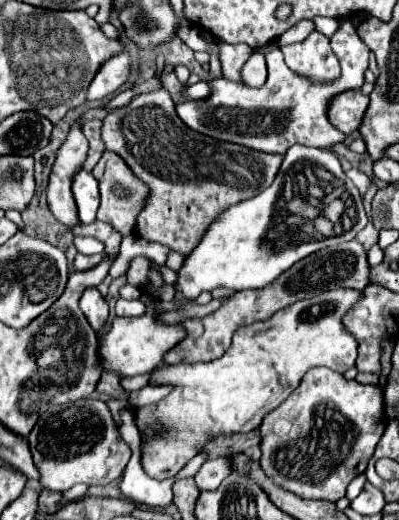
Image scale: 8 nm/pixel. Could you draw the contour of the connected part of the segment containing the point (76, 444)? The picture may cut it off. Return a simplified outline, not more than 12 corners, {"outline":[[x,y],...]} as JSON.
{"outline":[[106,403],[50,407],[28,441],[42,487],[108,485],[130,447]]}

